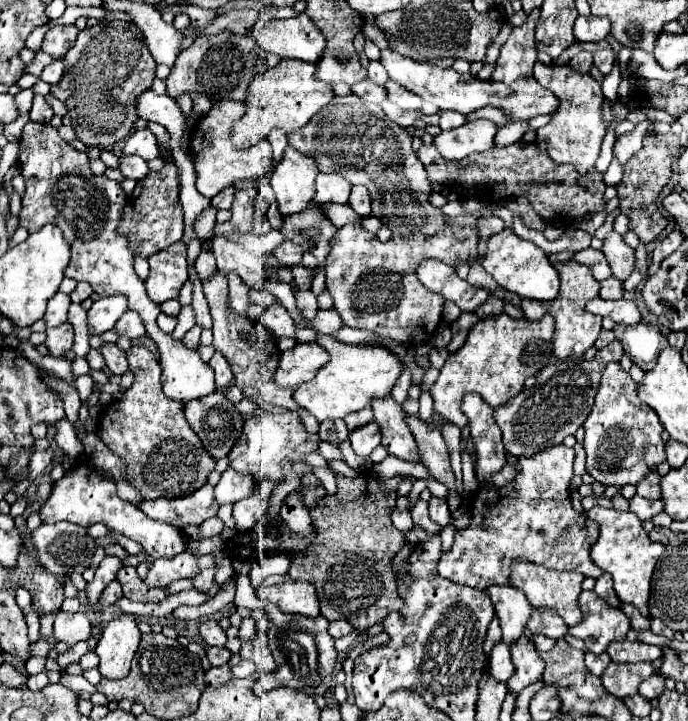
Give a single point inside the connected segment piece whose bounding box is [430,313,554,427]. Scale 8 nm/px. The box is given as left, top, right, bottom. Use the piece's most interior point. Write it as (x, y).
(500, 352)

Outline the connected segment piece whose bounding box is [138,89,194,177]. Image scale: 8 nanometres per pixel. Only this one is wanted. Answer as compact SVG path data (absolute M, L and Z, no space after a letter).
M152 89L142 93L138 97L138 115L146 121L154 121L166 127L166 131L172 137L172 159L178 161L178 167L182 167L182 173L186 177L186 169L194 167L192 157L180 147L180 137L186 127L186 115L180 109L180 105L168 97L168 95L156 95Z

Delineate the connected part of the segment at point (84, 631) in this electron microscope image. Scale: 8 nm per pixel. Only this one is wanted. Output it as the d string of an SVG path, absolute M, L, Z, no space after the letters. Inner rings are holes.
M60 611L54 619L54 637L56 641L64 641L68 645L74 645L78 641L86 641L90 637L90 621L86 613L66 613Z

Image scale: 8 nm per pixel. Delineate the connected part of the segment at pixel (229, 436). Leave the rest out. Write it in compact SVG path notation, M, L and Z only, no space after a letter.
M214 391L208 397L200 397L200 399L192 399L184 405L184 413L186 413L186 421L188 425L196 431L196 435L200 437L202 445L210 451L210 455L214 459L220 459L224 455L230 453L230 449L234 447L234 443L240 439L242 435L242 427L244 427L244 419L238 413L236 405L226 397L224 391Z

